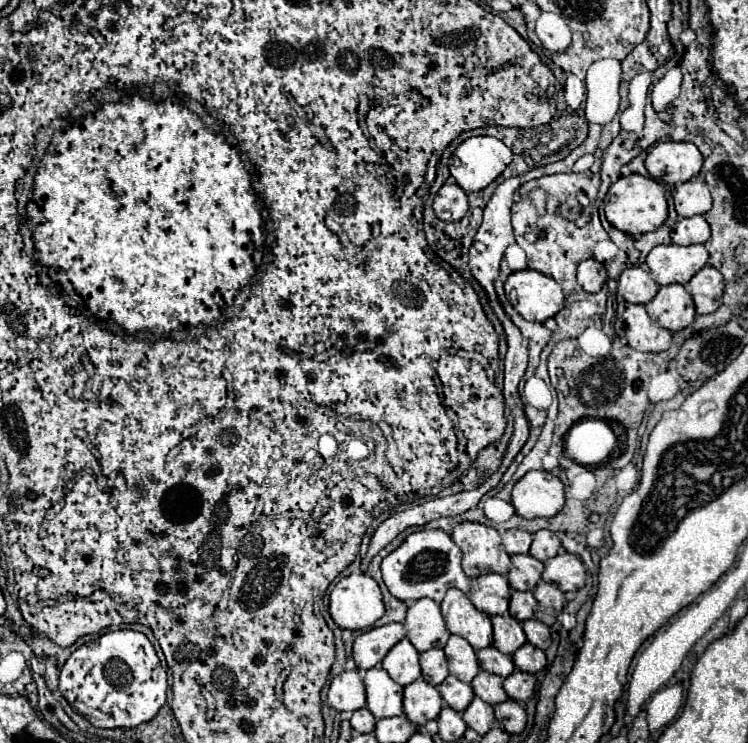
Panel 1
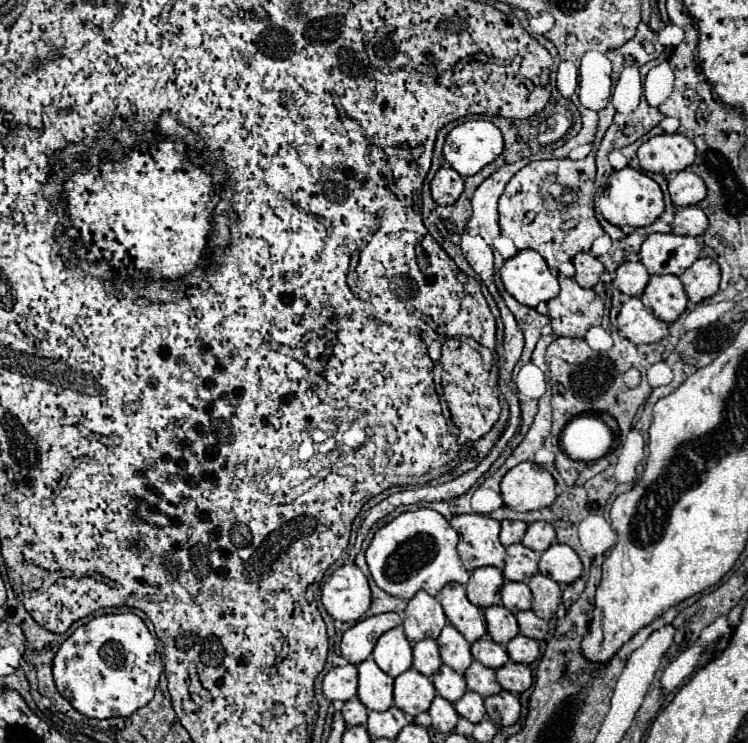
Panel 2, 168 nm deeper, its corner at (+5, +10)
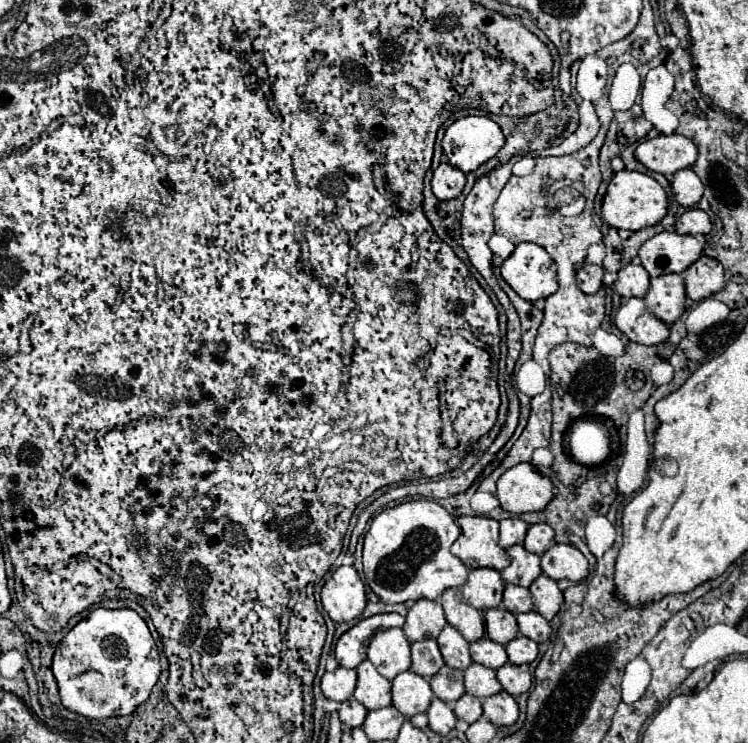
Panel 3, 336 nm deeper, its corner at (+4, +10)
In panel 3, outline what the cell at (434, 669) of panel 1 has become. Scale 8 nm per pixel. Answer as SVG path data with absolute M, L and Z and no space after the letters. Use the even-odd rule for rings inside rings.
M420 640L412 644L412 670L424 678L432 678L444 666L436 640Z

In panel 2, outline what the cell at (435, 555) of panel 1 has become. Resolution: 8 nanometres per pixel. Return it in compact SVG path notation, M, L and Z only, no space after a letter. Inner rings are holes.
M417 508L401 512L397 518L381 526L373 536L365 558L375 584L383 592L403 600L411 600L419 590L435 596L449 582L467 584L469 580L469 572L463 568L455 550L457 542L457 532L439 512L431 508Z

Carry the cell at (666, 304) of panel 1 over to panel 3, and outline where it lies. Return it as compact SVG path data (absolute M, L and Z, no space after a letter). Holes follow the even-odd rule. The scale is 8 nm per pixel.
M662 274L650 278L650 290L644 296L648 310L662 322L674 324L686 310L686 290L680 274Z

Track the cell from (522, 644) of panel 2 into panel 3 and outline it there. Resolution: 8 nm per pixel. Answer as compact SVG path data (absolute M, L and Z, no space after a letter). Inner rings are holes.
M518 636L506 644L506 654L508 654L508 660L516 666L530 664L538 656L538 644L526 636Z

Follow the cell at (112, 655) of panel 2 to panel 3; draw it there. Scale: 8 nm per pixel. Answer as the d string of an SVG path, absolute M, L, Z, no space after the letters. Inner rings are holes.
M96 608L58 644L52 664L62 704L86 718L128 716L148 700L160 676L156 642L138 612Z

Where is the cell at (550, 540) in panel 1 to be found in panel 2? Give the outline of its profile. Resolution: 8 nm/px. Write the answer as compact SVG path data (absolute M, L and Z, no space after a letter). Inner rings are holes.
M549 522L529 524L529 528L523 536L523 546L535 548L535 552L545 552L553 542L555 542L555 530Z

